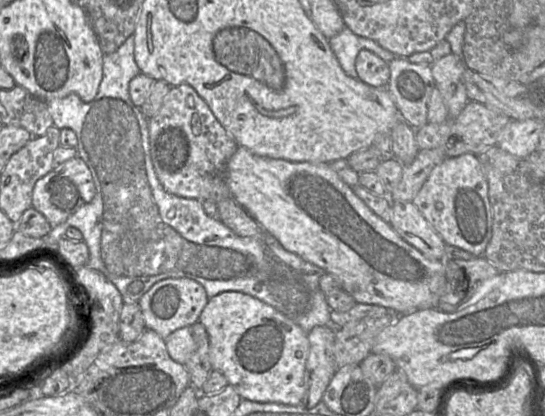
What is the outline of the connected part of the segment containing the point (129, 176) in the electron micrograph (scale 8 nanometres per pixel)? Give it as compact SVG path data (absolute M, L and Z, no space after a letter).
M130 36L115 52L105 54L103 57L103 77L94 100L84 102L77 94L69 94L63 98L47 101L49 113L53 119L53 126L58 129L68 128L73 130L77 136L77 157L81 158L91 171L96 194L91 202L85 204L73 213L64 223L57 225L68 225L73 229L78 229L83 234L83 240L89 248L89 260L87 266L104 274L120 292L124 304L137 303L139 299L157 282L168 278L187 278L201 284L210 298L224 292L237 291L250 295L263 303L275 308L277 311L300 326L305 332L309 332L314 327L331 325L330 313L324 293L319 290L319 279L324 274L323 271L303 260L298 255L285 250L279 242L271 235L262 231L259 237L241 237L225 226L218 218L209 217L203 208L202 201L190 198L183 198L168 193L160 183L155 173L149 145L149 120L143 115L141 109L134 105L129 94L129 83L137 75L141 74L134 58L134 39Z

